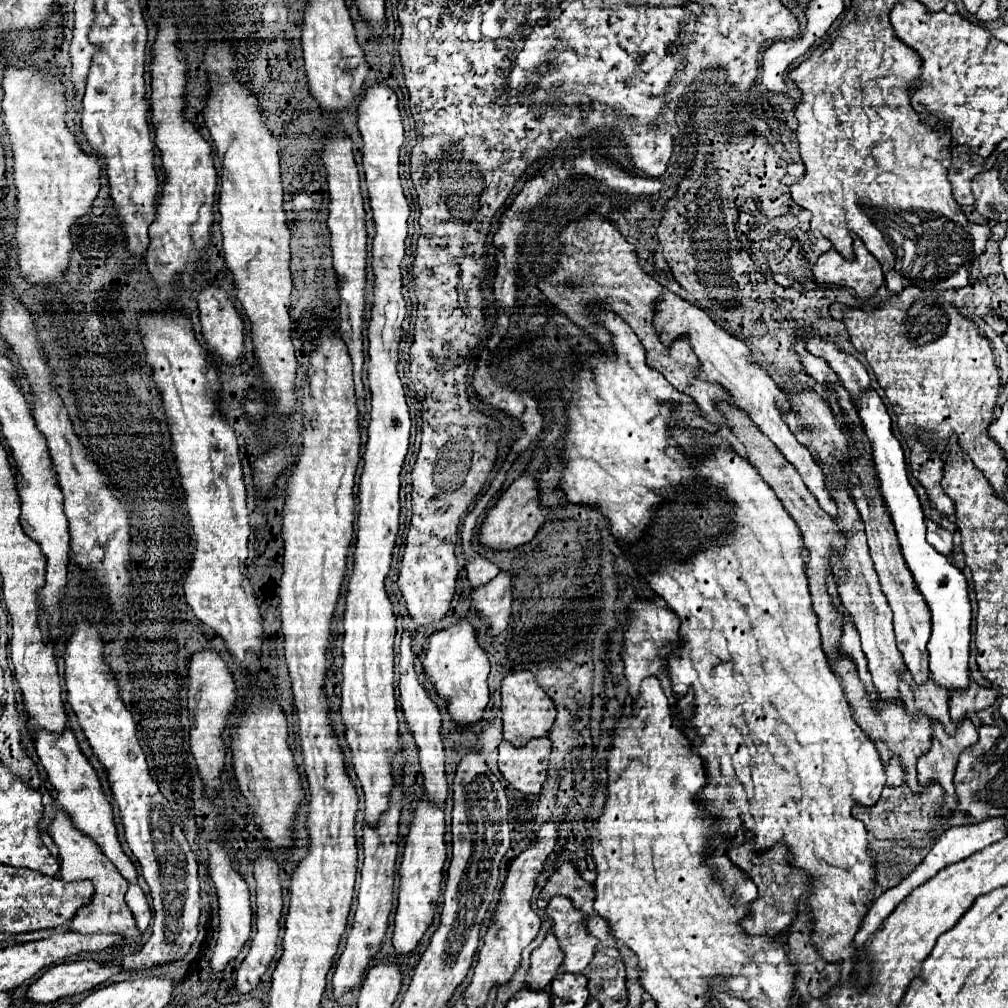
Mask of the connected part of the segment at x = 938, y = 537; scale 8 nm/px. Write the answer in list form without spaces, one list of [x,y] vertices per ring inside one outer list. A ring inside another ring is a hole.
[[[926,520],[926,528],[928,528],[928,542],[944,556],[952,556],[954,552],[954,544],[952,544],[952,534],[948,530],[944,530],[942,526],[938,526],[936,522],[932,520]]]

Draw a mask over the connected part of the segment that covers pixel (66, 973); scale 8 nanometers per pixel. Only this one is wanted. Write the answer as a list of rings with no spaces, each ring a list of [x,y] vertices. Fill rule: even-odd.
[[[94,960],[64,962],[48,968],[30,988],[28,998],[34,1002],[54,1002],[66,996],[92,990],[120,972],[120,966],[108,966]]]

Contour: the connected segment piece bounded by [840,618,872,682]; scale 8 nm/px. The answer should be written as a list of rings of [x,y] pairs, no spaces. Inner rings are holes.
[[[848,618],[848,626],[844,628],[844,644],[840,642],[840,646],[844,646],[846,654],[852,654],[852,658],[856,658],[856,666],[860,666],[860,678],[864,678],[864,682],[872,682],[870,672],[866,668],[866,658],[864,652],[860,648],[860,636],[852,624],[852,620]]]

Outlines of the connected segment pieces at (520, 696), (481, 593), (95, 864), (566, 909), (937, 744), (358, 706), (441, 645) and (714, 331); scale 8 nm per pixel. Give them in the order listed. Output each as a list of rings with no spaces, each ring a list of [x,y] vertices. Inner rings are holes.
[[[514,672],[502,680],[502,722],[504,740],[514,746],[524,746],[534,738],[548,736],[556,718],[554,700],[538,686],[532,672]]]
[[[500,572],[486,586],[478,586],[472,592],[474,608],[488,620],[492,634],[500,634],[508,626],[514,602],[512,588],[512,574]]]
[[[54,798],[54,818],[48,826],[48,834],[52,836],[52,840],[60,852],[60,870],[62,870],[60,878],[68,880],[68,882],[88,878],[94,884],[94,896],[92,896],[90,904],[82,906],[78,910],[78,914],[70,922],[70,930],[84,932],[84,934],[94,934],[94,932],[120,934],[120,936],[124,936],[124,942],[138,942],[142,934],[136,930],[136,922],[134,922],[132,912],[128,910],[128,904],[124,900],[126,890],[128,890],[128,882],[120,876],[116,866],[112,866],[112,862],[104,856],[100,846],[96,846],[96,842],[92,842],[90,836],[80,832],[72,824],[72,818],[56,804],[58,802]]]
[[[564,896],[552,898],[546,906],[546,914],[554,922],[552,930],[564,952],[562,970],[570,974],[584,972],[596,948],[596,938],[592,938],[584,930],[584,914],[576,910],[572,902]]]
[[[970,718],[956,722],[954,734],[944,730],[940,720],[932,720],[932,746],[918,758],[918,782],[926,786],[928,782],[940,782],[940,786],[954,796],[954,768],[958,754],[978,740],[978,730]]]
[[[382,82],[366,90],[364,100],[358,106],[358,128],[364,140],[362,166],[366,172],[370,206],[376,226],[376,236],[372,242],[372,268],[376,274],[376,288],[368,326],[368,386],[372,410],[364,468],[360,476],[354,570],[348,584],[344,614],[342,720],[346,726],[348,746],[352,748],[352,764],[364,788],[364,816],[368,824],[376,824],[378,816],[388,808],[388,794],[392,790],[390,754],[400,748],[394,698],[396,616],[392,612],[392,602],[384,590],[384,582],[392,564],[392,550],[398,534],[400,472],[406,458],[412,424],[404,386],[398,376],[398,346],[402,336],[402,322],[406,318],[400,262],[404,258],[406,220],[410,214],[398,174],[398,154],[404,142],[404,126],[398,110],[398,98]]]
[[[460,618],[456,624],[450,624],[444,630],[434,632],[426,640],[426,648],[422,650],[420,662],[424,666],[426,676],[446,702],[446,708],[452,714],[452,720],[458,724],[472,724],[482,718],[482,710],[486,708],[488,696],[488,672],[490,662],[488,654],[478,644],[478,634],[468,618]]]
[[[664,292],[664,298],[660,298],[658,302],[658,316],[656,316],[656,330],[662,338],[664,344],[674,342],[674,338],[686,334],[690,338],[692,350],[696,352],[696,356],[700,358],[700,378],[702,380],[712,380],[718,382],[726,388],[726,392],[732,396],[734,404],[740,406],[742,410],[746,410],[750,414],[750,418],[754,420],[754,424],[776,444],[776,448],[784,454],[784,458],[796,466],[796,470],[800,472],[804,484],[808,486],[808,490],[816,496],[818,504],[832,514],[834,518],[838,516],[838,506],[834,502],[834,498],[830,496],[830,490],[826,488],[826,480],[822,474],[822,464],[810,454],[810,450],[798,442],[796,434],[788,428],[784,416],[792,412],[790,402],[786,398],[786,394],[776,386],[776,382],[754,362],[748,346],[744,342],[740,342],[738,338],[734,338],[732,334],[724,332],[722,328],[718,328],[712,318],[700,310],[698,306],[692,306],[690,302],[682,300],[680,296],[672,294],[672,292]]]

